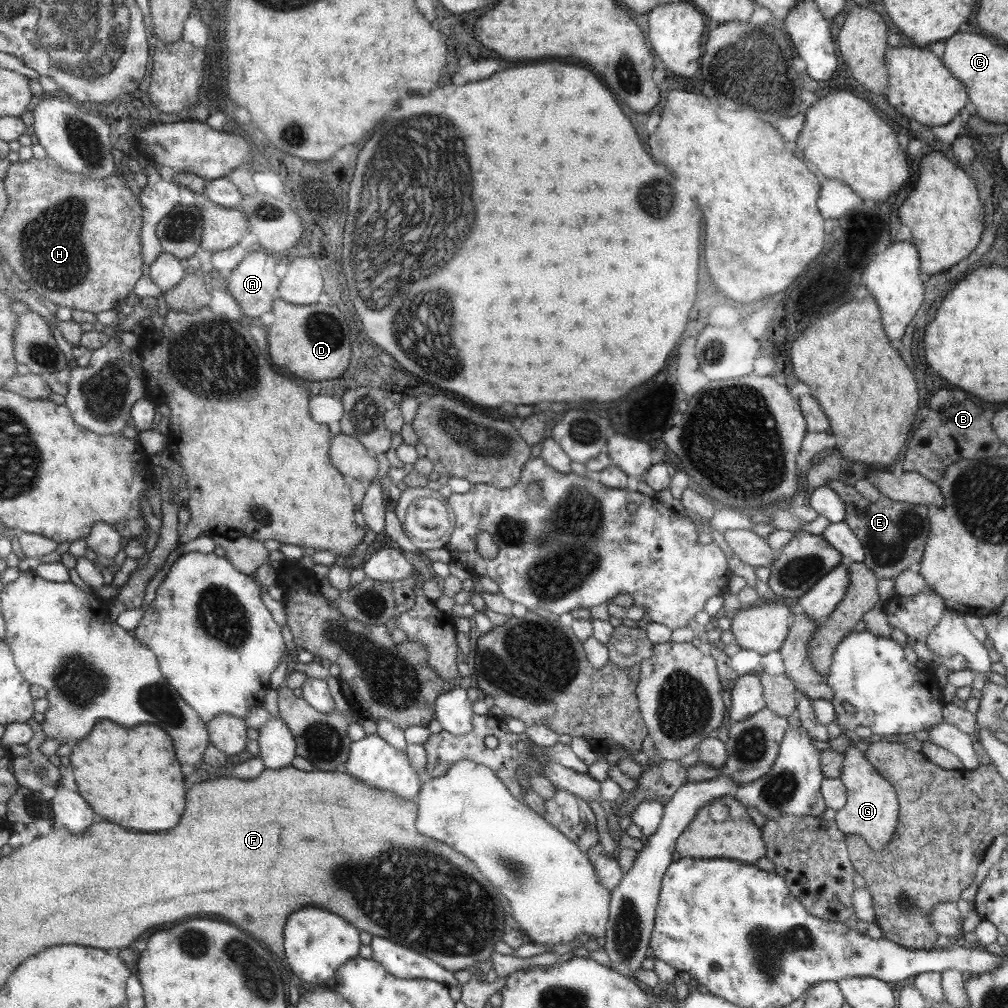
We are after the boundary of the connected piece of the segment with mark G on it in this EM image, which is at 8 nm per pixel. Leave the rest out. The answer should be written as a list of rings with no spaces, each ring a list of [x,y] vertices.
[[[854,744],[844,751],[841,781],[844,783],[847,802],[842,810],[836,811],[835,822],[846,835],[857,834],[867,841],[871,850],[882,851],[888,847],[896,834],[899,821],[899,804],[894,786],[878,773],[878,769],[864,758]]]

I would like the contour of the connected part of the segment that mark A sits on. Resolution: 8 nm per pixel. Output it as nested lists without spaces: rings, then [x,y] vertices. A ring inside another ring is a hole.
[[[264,252],[246,256],[227,279],[227,290],[238,300],[246,316],[260,316],[272,310],[278,290],[278,276],[274,274],[276,260]]]

